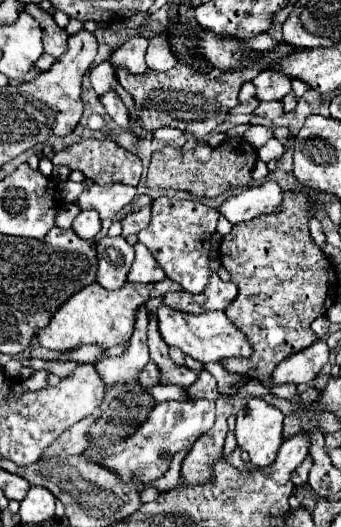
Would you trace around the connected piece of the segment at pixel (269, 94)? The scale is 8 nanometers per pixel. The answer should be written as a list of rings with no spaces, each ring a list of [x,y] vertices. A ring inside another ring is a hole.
[[[264,70],[254,78],[258,100],[282,100],[290,92],[290,76],[280,70]]]

